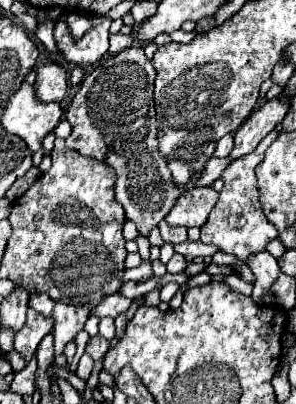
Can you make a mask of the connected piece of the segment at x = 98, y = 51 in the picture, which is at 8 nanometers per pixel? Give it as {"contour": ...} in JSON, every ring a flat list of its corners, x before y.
{"contour":[[104,20,102,24,88,30,80,40,74,42,68,28,62,22,58,22,54,28,54,38,68,62,78,66,90,66,108,52,108,28,110,20]]}

